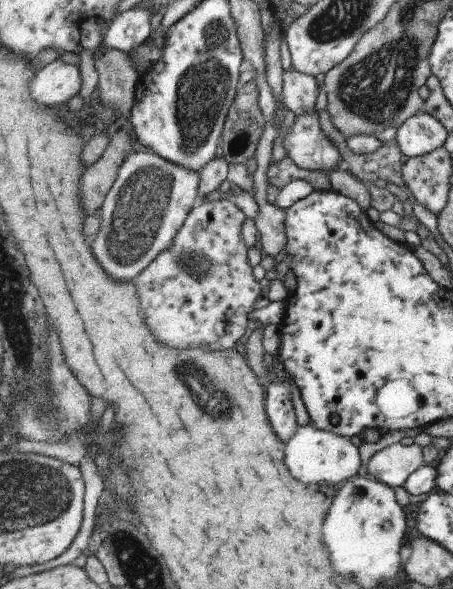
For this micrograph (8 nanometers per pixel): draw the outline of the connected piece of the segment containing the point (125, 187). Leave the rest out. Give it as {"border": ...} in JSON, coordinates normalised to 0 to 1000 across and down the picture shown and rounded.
{"border":[[[340,256],[296,258],[278,268],[225,357],[227,387],[205,411],[214,441],[254,477],[302,479],[358,430],[386,416],[393,396],[442,345],[444,306],[444,294],[411,289]]]}

